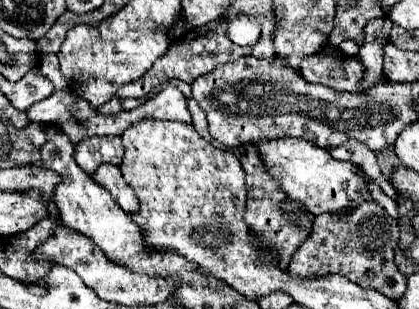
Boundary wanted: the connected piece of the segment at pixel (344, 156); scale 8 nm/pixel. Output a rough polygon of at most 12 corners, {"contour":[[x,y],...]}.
{"contour":[[347,140],[327,150],[337,160],[359,164],[387,196],[395,190],[385,184],[375,154],[367,146]]}

